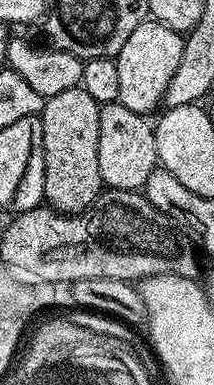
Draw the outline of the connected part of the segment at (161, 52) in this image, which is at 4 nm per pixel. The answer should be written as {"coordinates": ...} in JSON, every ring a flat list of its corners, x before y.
{"coordinates":[[152,19,139,23,139,27,131,31,127,43,123,43,123,51,119,51,115,58,119,67,117,101,120,105,127,107,127,111,142,115,152,114,152,109,165,100,167,83,171,83,171,75,175,75,175,70,179,67,184,46,185,37,171,31,171,27]]}

